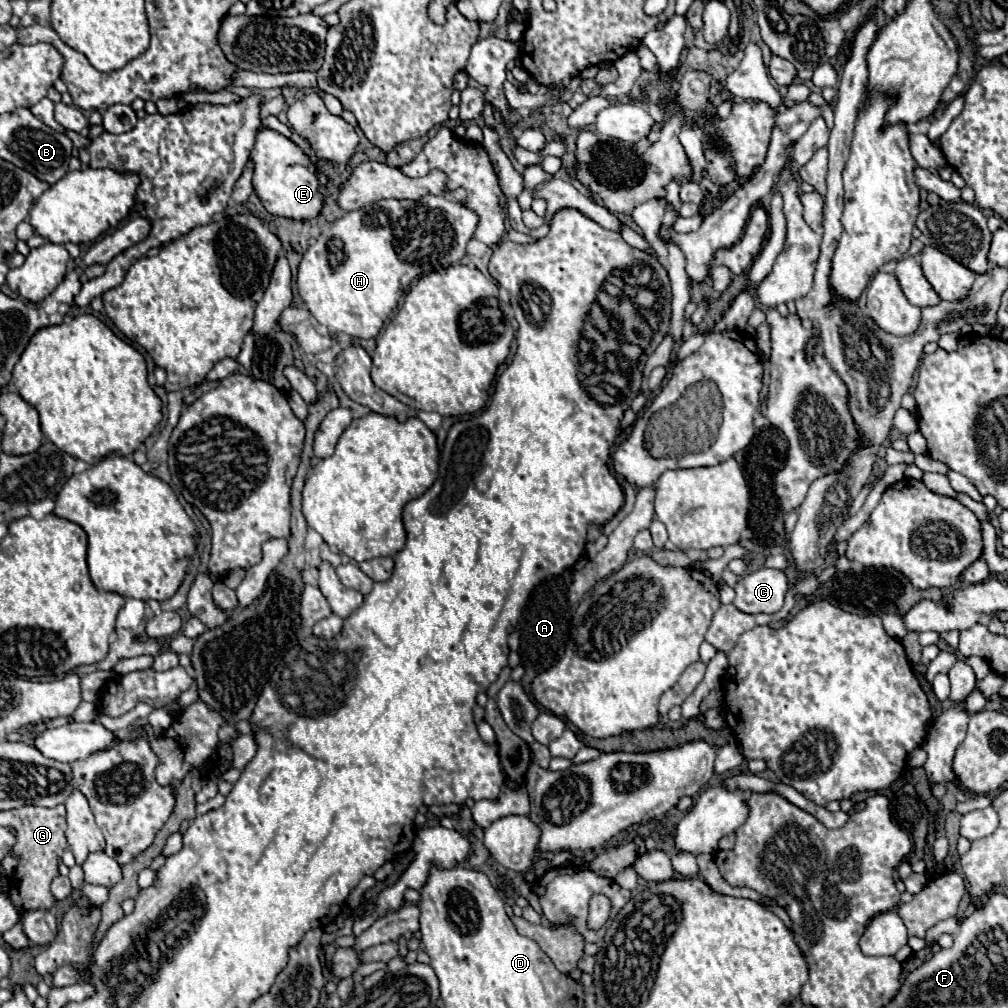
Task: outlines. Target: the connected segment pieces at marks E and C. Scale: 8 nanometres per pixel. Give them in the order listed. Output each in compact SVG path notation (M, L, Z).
M262 130L256 136L250 158L254 162L254 190L270 214L308 222L322 212L328 192L328 178L314 166L300 146L274 130Z
M762 568L736 584L734 606L746 614L774 614L782 608L788 580L782 570Z

